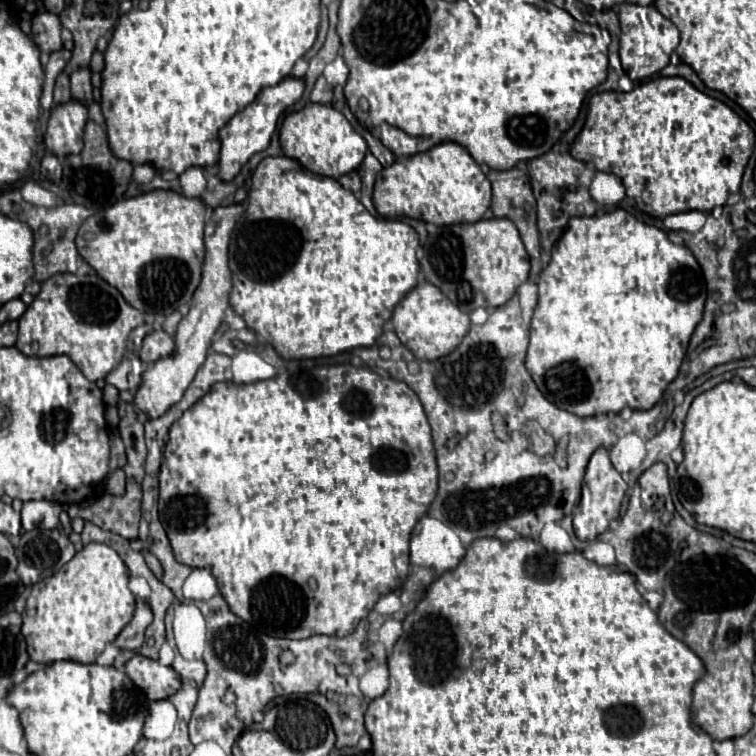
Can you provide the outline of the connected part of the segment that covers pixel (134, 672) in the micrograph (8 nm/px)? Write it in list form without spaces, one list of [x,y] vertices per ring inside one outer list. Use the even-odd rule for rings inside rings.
[[[140,654],[126,662],[126,674],[146,694],[148,700],[164,700],[180,686],[178,674],[170,666],[162,666],[156,660]]]

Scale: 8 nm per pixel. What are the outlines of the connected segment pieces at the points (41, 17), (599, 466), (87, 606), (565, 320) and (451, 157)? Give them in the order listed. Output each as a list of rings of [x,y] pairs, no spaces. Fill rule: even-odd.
[[[40,12],[32,18],[32,38],[36,46],[44,52],[54,52],[62,48],[60,40],[60,20],[52,12]]]
[[[598,448],[588,462],[584,486],[582,486],[582,498],[580,498],[580,504],[574,508],[574,534],[578,540],[596,540],[602,532],[608,530],[610,520],[616,520],[620,514],[620,504],[626,494],[626,488],[628,488],[626,482],[614,470],[608,458],[608,450]]]
[[[92,542],[62,566],[56,574],[32,586],[22,612],[22,634],[28,644],[30,660],[38,664],[52,664],[56,660],[74,660],[80,664],[94,664],[96,656],[104,652],[106,644],[116,640],[120,630],[132,620],[136,598],[128,590],[128,568],[108,544]]]
[[[616,208],[602,216],[570,218],[562,238],[552,248],[550,264],[540,272],[540,278],[538,278],[538,304],[534,308],[534,316],[530,322],[530,346],[528,346],[528,354],[526,354],[526,370],[530,372],[538,390],[546,392],[544,396],[552,404],[556,404],[558,408],[572,412],[576,416],[596,416],[596,414],[606,414],[606,412],[620,412],[622,408],[648,410],[662,398],[666,386],[676,378],[678,368],[680,368],[682,358],[688,348],[688,340],[690,340],[696,324],[702,320],[704,300],[706,300],[706,288],[704,288],[702,272],[700,272],[700,282],[698,282],[696,258],[690,254],[690,250],[686,246],[672,244],[664,230],[636,220],[632,214],[628,214],[622,208]]]
[[[442,142],[434,148],[410,156],[406,162],[394,162],[378,172],[374,184],[374,208],[380,216],[396,218],[408,216],[436,226],[448,226],[458,222],[478,222],[490,206],[492,190],[490,182],[480,170],[478,162],[470,154],[454,144]]]

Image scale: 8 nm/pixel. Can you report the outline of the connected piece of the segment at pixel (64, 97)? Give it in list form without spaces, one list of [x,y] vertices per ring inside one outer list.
[[[62,72],[58,78],[56,78],[56,88],[54,88],[54,102],[56,104],[62,104],[62,102],[68,102],[72,98],[70,94],[70,76],[66,72]]]

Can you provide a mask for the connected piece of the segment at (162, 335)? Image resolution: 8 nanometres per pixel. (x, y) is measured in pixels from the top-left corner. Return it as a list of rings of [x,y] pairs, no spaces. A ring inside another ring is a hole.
[[[160,328],[160,330],[152,330],[150,334],[146,334],[140,350],[140,358],[146,364],[152,364],[160,358],[170,356],[174,350],[174,340]]]

